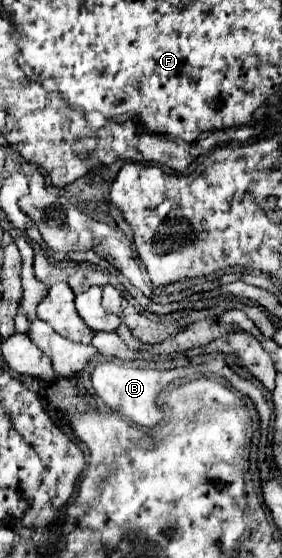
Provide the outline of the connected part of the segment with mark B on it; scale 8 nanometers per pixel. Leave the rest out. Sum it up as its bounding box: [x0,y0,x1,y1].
[92,360,180,426]

